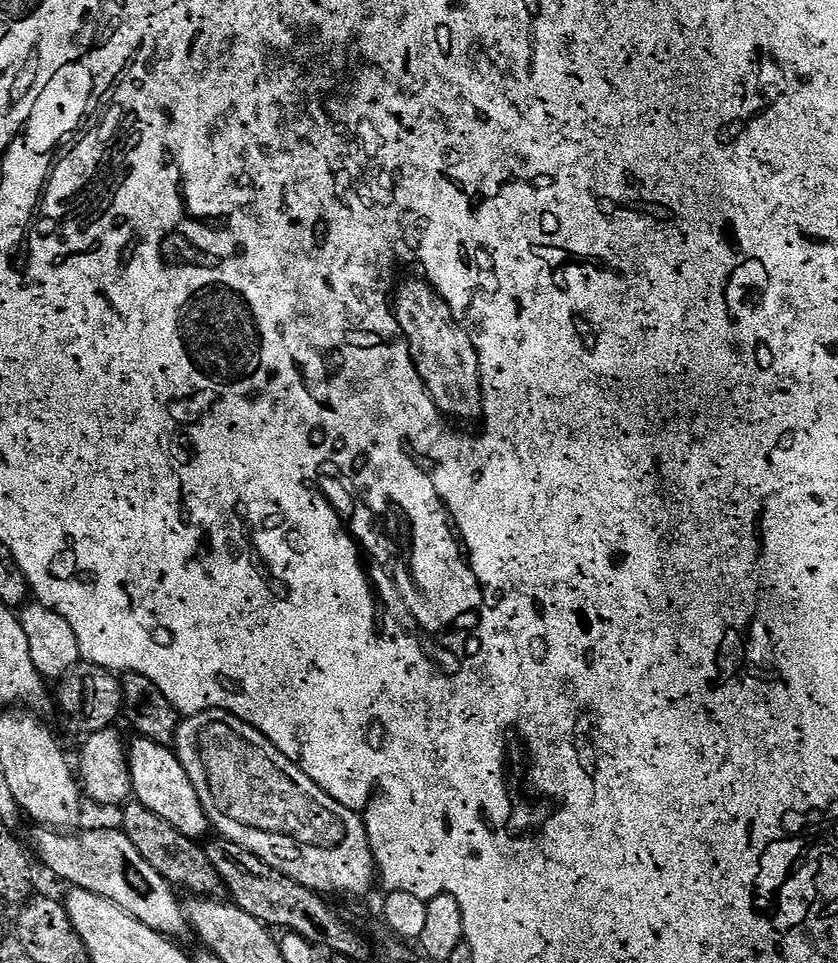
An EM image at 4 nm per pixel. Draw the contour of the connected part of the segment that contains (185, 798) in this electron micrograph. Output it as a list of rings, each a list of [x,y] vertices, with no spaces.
[[[136,738],[133,741],[128,744],[128,765],[135,803],[146,806],[146,810],[154,810],[158,818],[170,822],[170,826],[186,834],[186,838],[203,841],[210,832],[208,815],[202,806],[202,798],[198,798],[198,790],[194,790],[194,782],[190,782],[190,774],[186,774],[175,751],[169,745],[153,740]]]

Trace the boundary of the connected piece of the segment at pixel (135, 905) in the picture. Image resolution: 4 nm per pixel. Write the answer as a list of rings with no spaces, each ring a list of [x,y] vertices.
[[[43,826],[35,830],[31,844],[34,852],[36,847],[35,855],[38,860],[40,855],[41,862],[68,886],[90,890],[90,894],[98,894],[102,899],[114,902],[114,906],[122,906],[126,914],[166,937],[189,935],[188,914],[182,900],[180,904],[175,896],[173,885],[164,880],[142,854],[138,854],[138,846],[134,846],[122,830],[96,828],[93,832],[80,830],[75,834]]]

